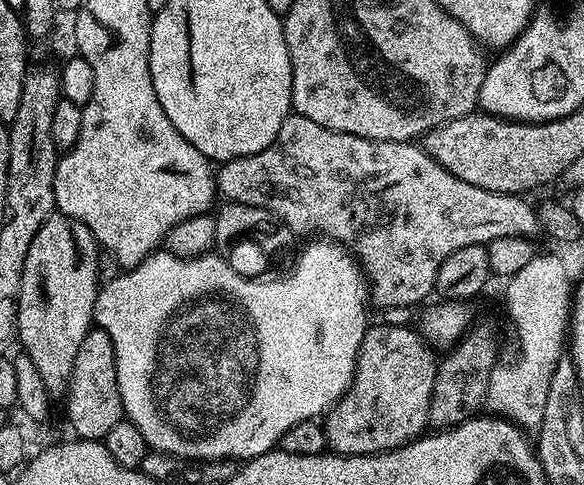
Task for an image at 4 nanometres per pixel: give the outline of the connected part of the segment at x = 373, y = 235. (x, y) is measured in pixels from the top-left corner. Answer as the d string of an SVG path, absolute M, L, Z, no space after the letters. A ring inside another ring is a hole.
M291 115L283 119L283 127L279 127L279 135L263 151L255 155L243 155L239 159L231 159L224 162L216 170L217 192L223 198L233 201L238 206L254 205L263 207L277 216L286 230L294 229L297 233L313 233L309 235L320 235L322 238L330 241L337 241L344 245L361 267L362 273L367 278L367 288L369 291L369 300L375 306L378 305L381 311L391 307L414 307L429 292L434 292L437 282L437 272L443 263L443 259L450 257L459 247L471 247L472 245L488 245L491 239L503 239L504 237L527 237L536 238L539 233L537 223L537 211L532 204L528 205L524 196L516 193L496 193L495 191L483 191L483 187L471 187L471 183L463 183L463 179L455 179L451 171L439 167L431 155L425 153L420 144L413 141L376 141L375 139L363 139L359 135L347 135L339 131L331 131L327 127L319 127L319 123L311 123L311 119Z

